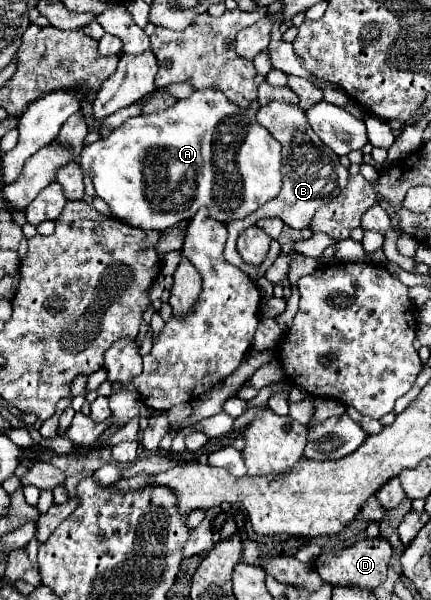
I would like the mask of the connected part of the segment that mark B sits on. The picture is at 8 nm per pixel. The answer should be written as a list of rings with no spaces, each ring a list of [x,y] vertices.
[[[269,102],[257,110],[257,122],[263,128],[267,128],[271,136],[279,140],[283,146],[283,188],[277,198],[267,202],[261,210],[257,210],[249,218],[241,222],[229,222],[228,238],[224,249],[225,259],[239,267],[253,280],[257,277],[259,266],[247,264],[241,259],[236,249],[237,236],[265,216],[277,216],[295,230],[309,228],[313,214],[321,206],[325,206],[325,202],[331,202],[333,198],[337,198],[337,194],[347,186],[347,180],[349,180],[349,170],[341,166],[339,156],[333,154],[333,150],[329,150],[329,146],[325,146],[319,140],[319,136],[309,128],[305,114],[299,106],[289,106],[285,102]]]

